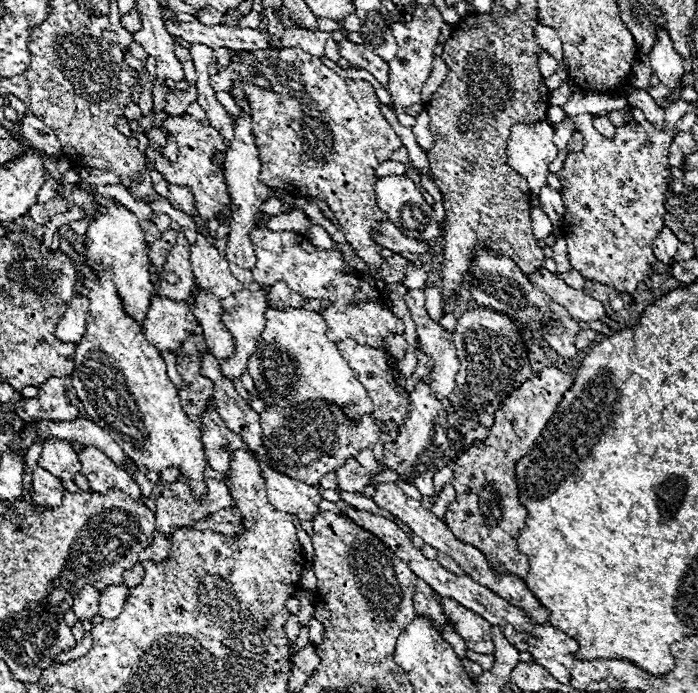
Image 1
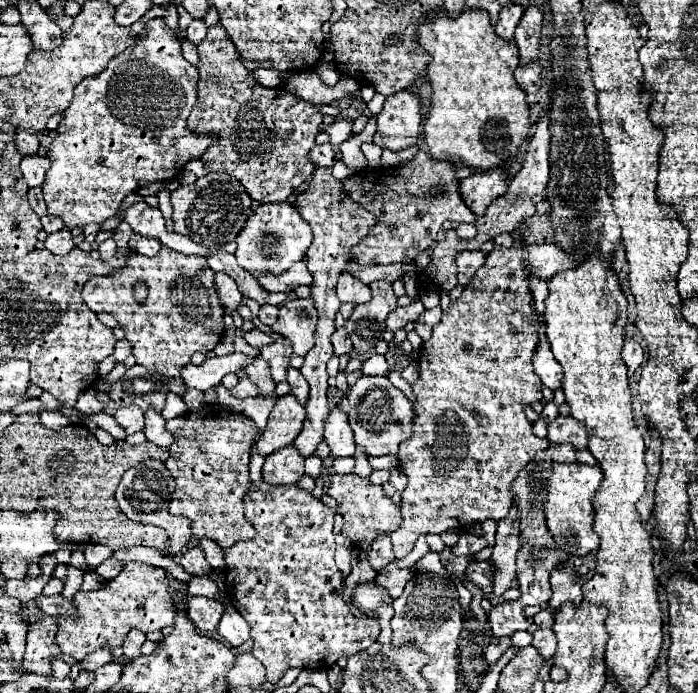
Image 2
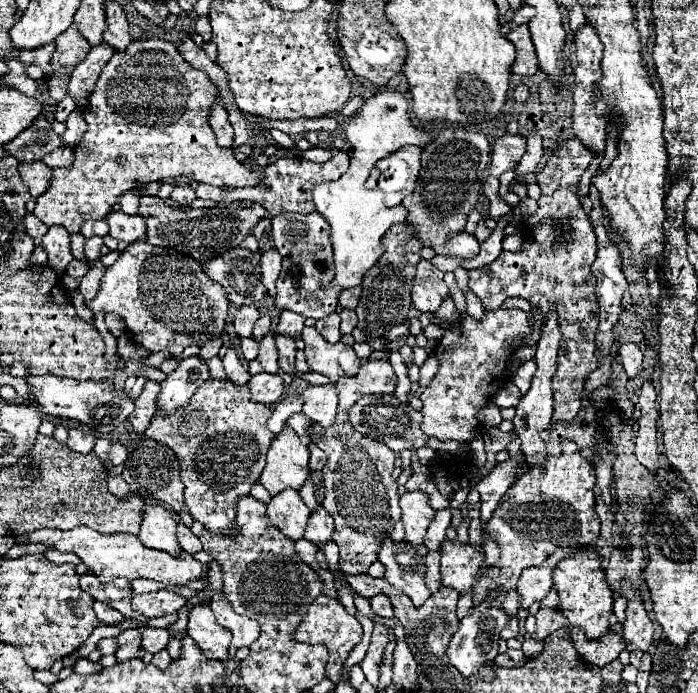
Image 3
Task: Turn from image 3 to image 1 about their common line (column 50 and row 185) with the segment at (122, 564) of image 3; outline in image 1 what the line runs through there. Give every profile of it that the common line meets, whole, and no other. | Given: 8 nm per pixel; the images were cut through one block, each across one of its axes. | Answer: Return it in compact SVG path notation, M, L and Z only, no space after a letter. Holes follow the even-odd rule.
M544 120L532 128L518 124L508 138L508 164L528 180L532 194L546 186L548 164L556 158L558 148L552 142L554 128Z

